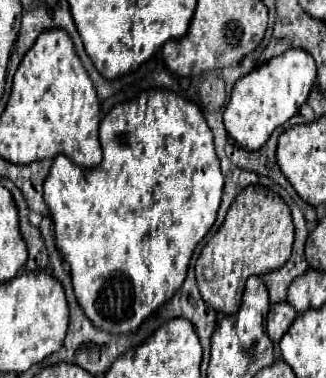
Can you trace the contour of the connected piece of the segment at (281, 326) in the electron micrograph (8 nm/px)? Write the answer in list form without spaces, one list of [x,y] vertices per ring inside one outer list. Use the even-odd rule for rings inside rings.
[[[288,303],[272,305],[270,313],[268,313],[268,321],[266,321],[266,329],[268,329],[270,339],[274,343],[278,343],[282,339],[282,335],[290,329],[294,319],[296,319],[296,309],[292,309],[292,305],[288,305]]]

